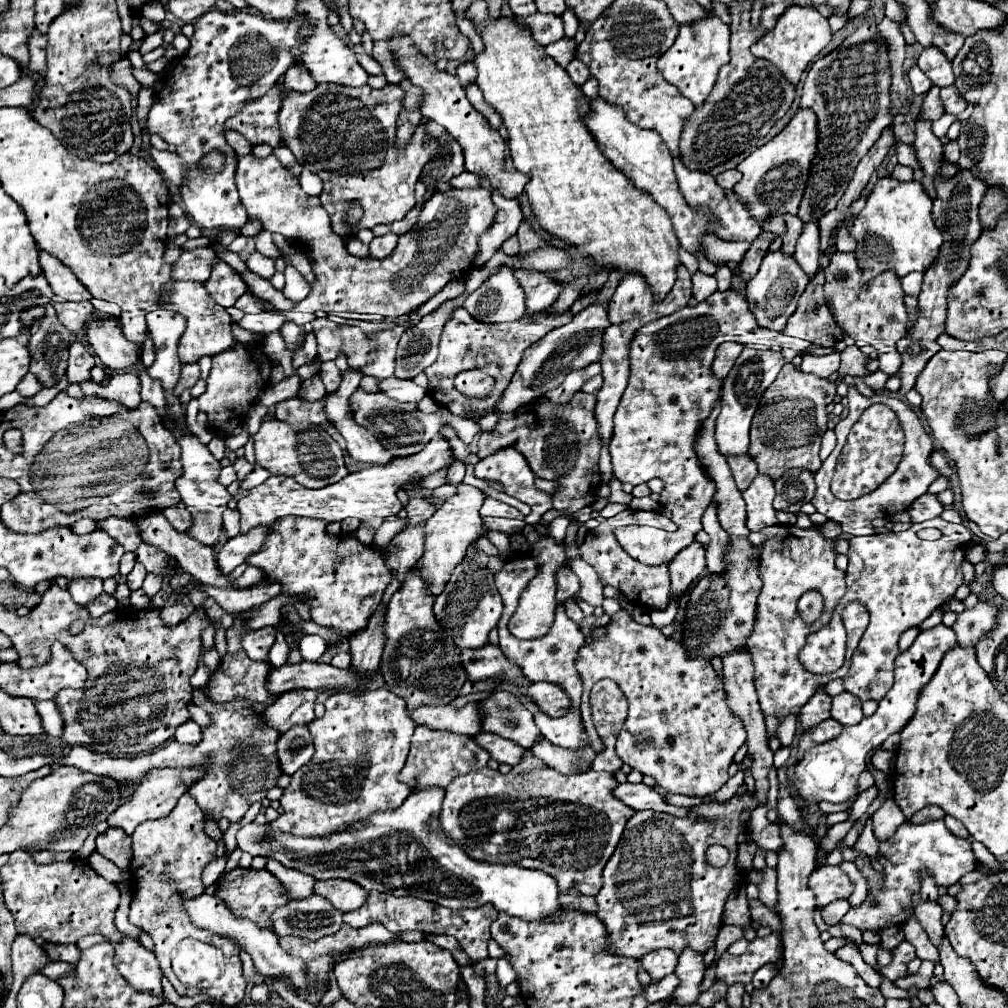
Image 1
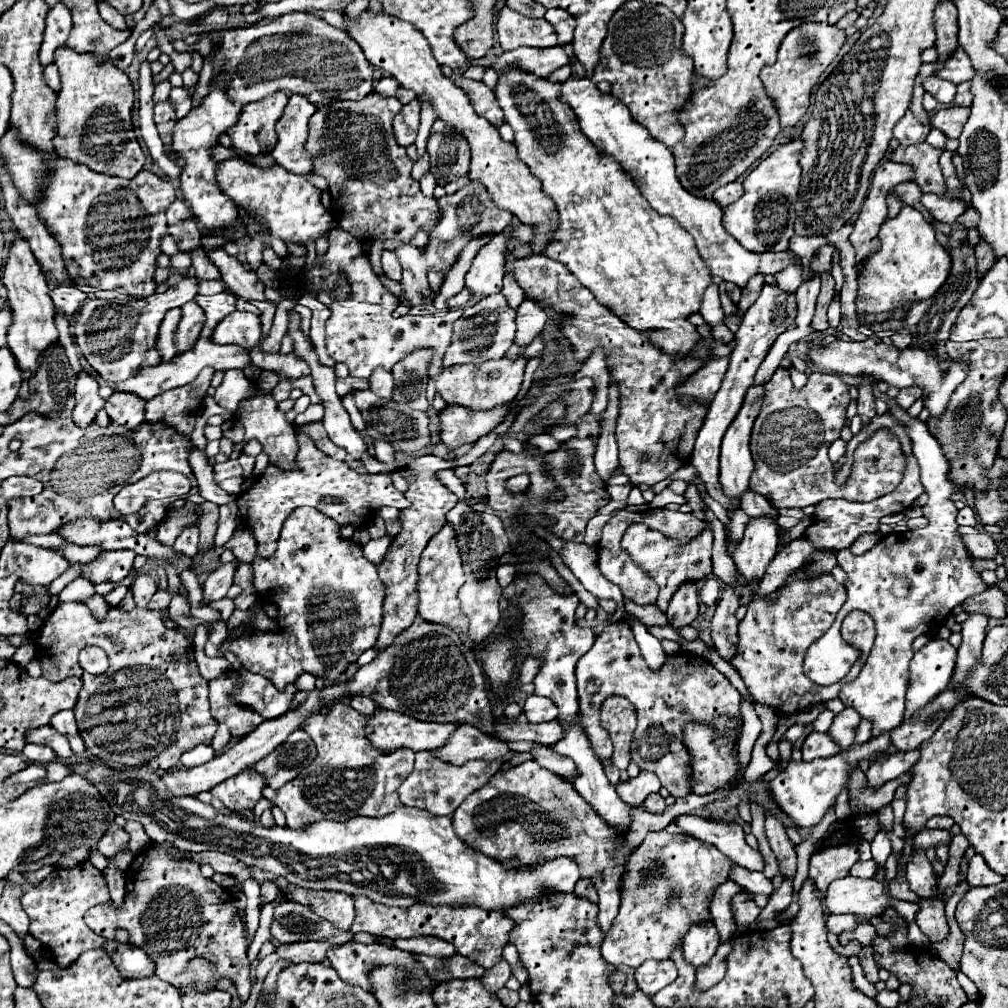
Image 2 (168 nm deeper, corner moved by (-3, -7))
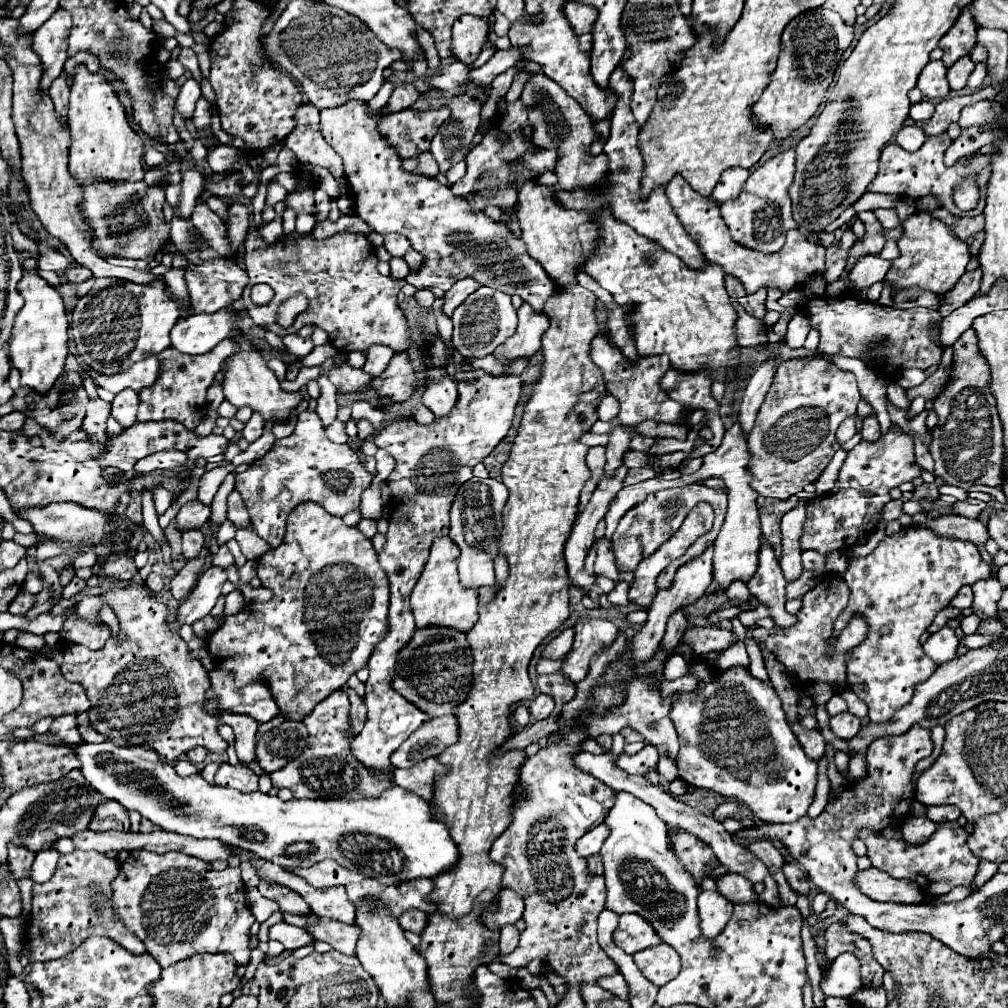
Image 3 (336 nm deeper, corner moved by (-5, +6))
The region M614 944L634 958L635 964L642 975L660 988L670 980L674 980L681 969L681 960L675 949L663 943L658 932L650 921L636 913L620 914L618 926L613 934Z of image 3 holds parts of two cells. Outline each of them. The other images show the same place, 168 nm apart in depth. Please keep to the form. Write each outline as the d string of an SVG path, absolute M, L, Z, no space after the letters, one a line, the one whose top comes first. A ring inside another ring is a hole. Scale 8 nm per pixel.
M636 913L620 914L618 926L613 934L614 944L627 955L635 955L642 949L658 945L662 942L650 921Z
M667 943L642 949L633 955L636 966L642 975L660 988L674 980L681 969L681 960L675 949Z

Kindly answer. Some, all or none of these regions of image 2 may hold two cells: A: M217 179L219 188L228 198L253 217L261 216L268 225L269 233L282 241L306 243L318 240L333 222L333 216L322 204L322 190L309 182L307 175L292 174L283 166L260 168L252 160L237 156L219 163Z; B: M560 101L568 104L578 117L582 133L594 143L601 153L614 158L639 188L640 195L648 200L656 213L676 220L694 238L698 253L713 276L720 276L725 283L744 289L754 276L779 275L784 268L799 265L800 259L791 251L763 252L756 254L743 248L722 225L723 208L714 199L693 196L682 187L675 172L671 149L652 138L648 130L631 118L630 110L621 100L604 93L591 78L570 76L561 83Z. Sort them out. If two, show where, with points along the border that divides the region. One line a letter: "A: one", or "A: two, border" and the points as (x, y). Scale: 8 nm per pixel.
A: one
B: one

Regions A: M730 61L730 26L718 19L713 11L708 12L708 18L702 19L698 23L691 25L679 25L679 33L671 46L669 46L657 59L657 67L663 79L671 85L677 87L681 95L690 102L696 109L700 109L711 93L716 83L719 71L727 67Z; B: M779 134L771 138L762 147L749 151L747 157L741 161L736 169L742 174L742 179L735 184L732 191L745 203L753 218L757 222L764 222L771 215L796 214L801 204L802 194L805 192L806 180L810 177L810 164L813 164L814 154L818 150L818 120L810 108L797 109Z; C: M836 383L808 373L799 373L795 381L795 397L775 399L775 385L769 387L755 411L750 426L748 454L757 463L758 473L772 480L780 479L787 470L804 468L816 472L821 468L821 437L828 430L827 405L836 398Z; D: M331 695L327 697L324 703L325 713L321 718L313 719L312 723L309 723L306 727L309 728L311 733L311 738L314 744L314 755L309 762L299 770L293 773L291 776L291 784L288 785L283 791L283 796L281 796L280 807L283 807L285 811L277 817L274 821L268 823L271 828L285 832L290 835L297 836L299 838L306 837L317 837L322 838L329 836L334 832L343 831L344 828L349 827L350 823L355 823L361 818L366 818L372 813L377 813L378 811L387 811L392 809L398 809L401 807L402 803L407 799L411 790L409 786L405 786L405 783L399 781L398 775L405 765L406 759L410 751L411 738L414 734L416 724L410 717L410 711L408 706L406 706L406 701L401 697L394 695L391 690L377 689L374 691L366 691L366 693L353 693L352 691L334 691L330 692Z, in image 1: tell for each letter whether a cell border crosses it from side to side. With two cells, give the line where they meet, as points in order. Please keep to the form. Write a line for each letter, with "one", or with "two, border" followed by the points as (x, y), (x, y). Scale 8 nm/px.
A: one
B: one
C: one
D: one

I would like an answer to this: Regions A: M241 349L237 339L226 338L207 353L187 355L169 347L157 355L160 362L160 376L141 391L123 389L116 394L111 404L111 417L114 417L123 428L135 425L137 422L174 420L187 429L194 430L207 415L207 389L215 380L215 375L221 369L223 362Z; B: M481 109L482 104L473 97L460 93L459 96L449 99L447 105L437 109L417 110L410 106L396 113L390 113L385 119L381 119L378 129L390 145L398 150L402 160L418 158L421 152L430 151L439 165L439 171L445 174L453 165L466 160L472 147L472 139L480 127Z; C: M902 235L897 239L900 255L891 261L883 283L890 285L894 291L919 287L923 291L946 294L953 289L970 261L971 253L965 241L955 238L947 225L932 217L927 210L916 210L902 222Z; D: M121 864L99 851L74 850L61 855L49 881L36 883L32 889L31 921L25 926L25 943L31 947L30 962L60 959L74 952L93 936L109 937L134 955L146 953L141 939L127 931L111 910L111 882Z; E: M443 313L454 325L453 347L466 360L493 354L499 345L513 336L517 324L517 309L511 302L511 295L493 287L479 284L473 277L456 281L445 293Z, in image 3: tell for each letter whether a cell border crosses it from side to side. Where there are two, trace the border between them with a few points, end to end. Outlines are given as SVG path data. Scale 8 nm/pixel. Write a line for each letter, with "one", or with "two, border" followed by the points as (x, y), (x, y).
A: two, border (138, 392), (137, 407), (137, 421)
B: two, border (447, 105), (450, 112), (449, 116), (433, 135), (429, 150)
C: one
D: one
E: two, border (482, 286), (458, 304), (450, 314), (451, 317)

